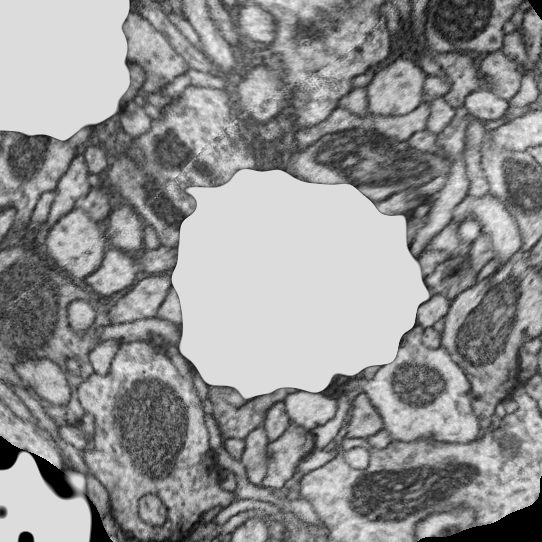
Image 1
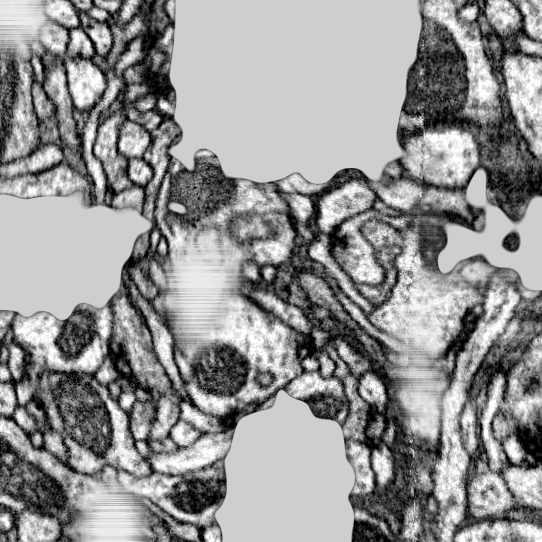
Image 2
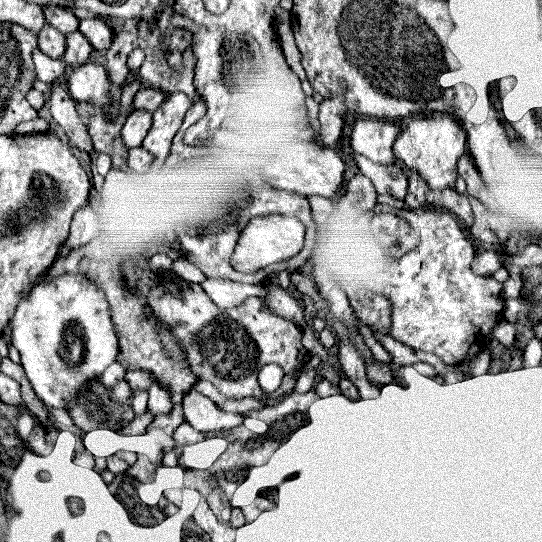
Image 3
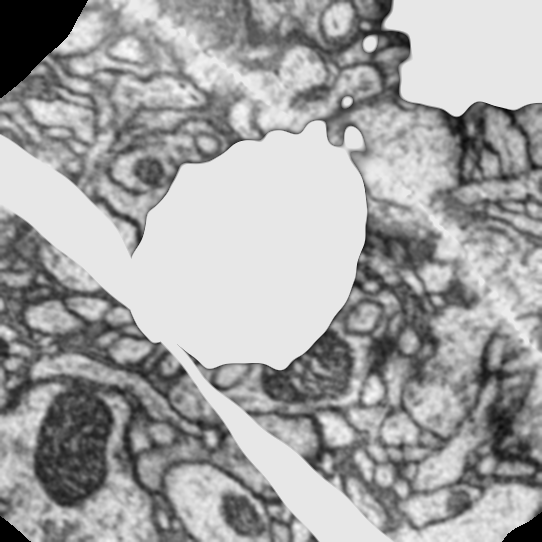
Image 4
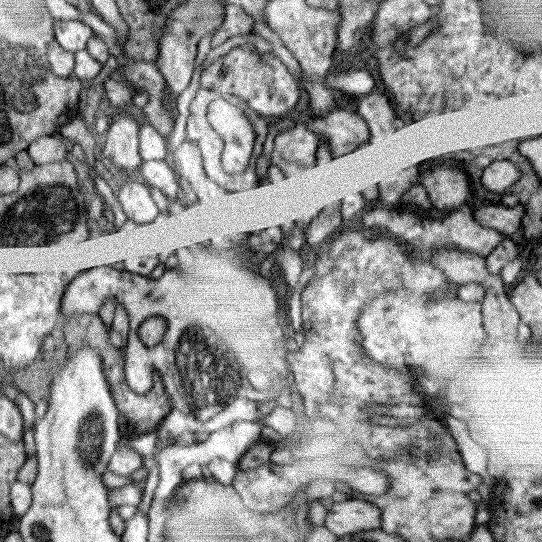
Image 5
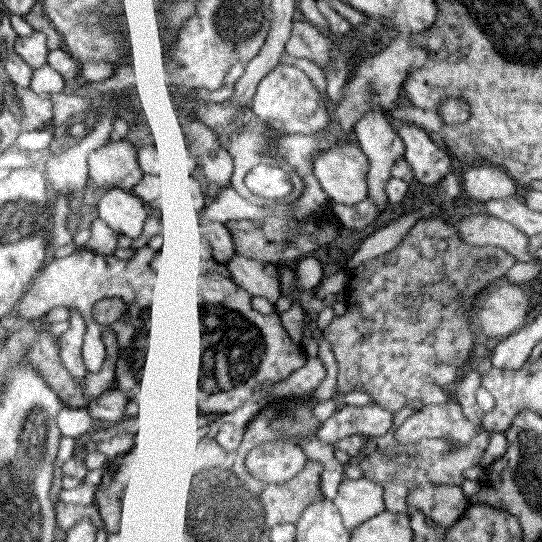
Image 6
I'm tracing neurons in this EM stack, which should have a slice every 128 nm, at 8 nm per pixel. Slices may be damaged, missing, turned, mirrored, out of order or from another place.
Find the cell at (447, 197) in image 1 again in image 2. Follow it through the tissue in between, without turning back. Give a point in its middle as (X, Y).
(163, 340)

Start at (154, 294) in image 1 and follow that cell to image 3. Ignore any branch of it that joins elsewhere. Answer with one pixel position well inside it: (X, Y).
(331, 117)

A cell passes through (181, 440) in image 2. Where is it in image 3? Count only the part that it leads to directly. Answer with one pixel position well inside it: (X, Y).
(199, 410)

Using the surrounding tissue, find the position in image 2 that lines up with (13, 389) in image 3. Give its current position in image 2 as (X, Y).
(10, 396)

